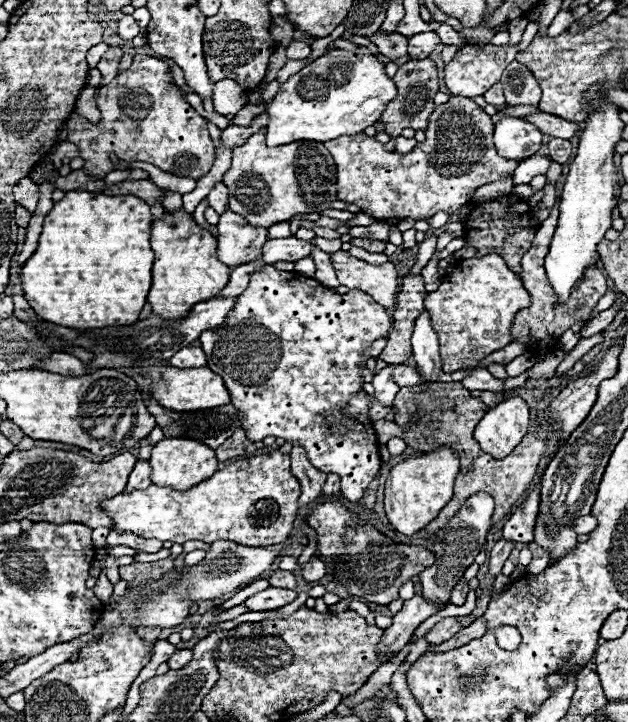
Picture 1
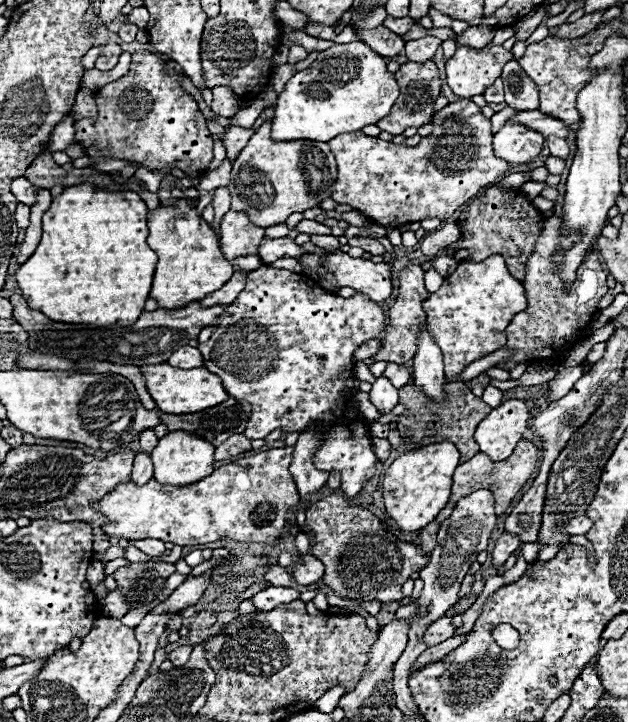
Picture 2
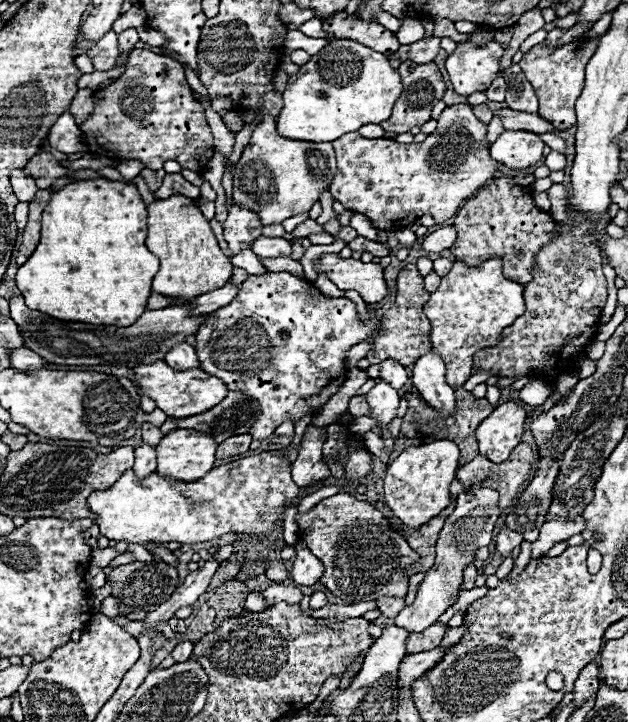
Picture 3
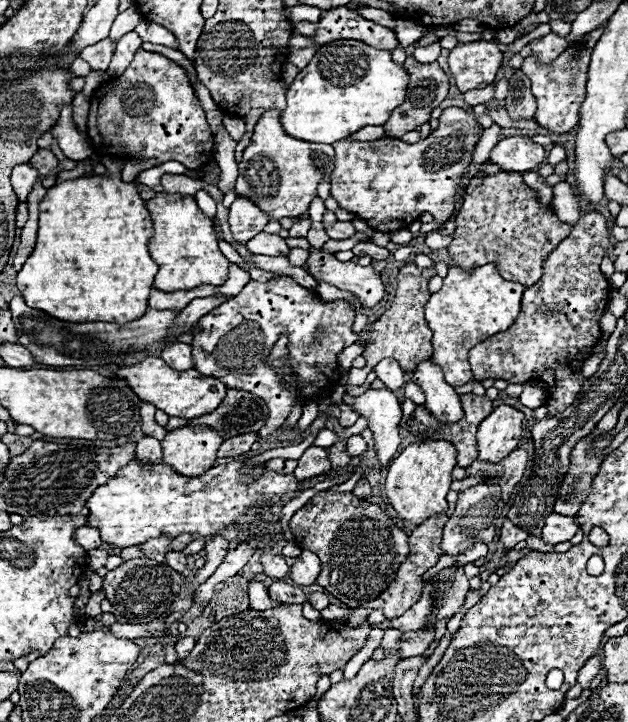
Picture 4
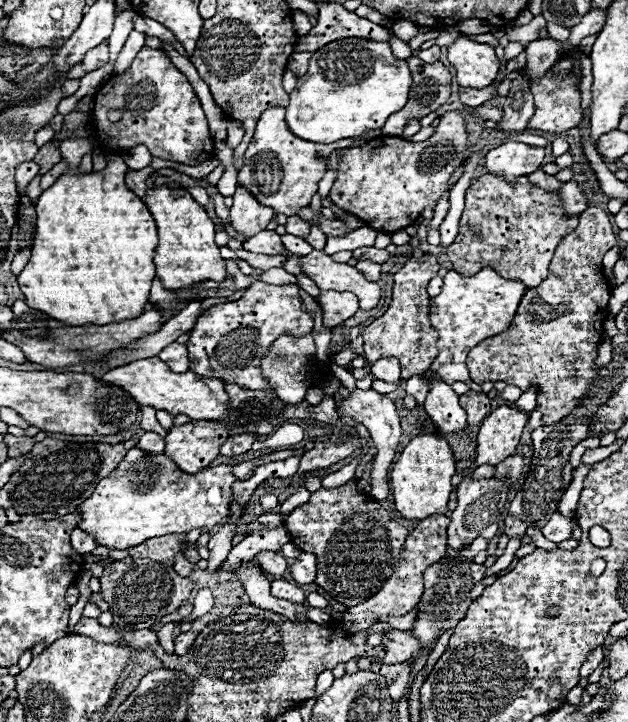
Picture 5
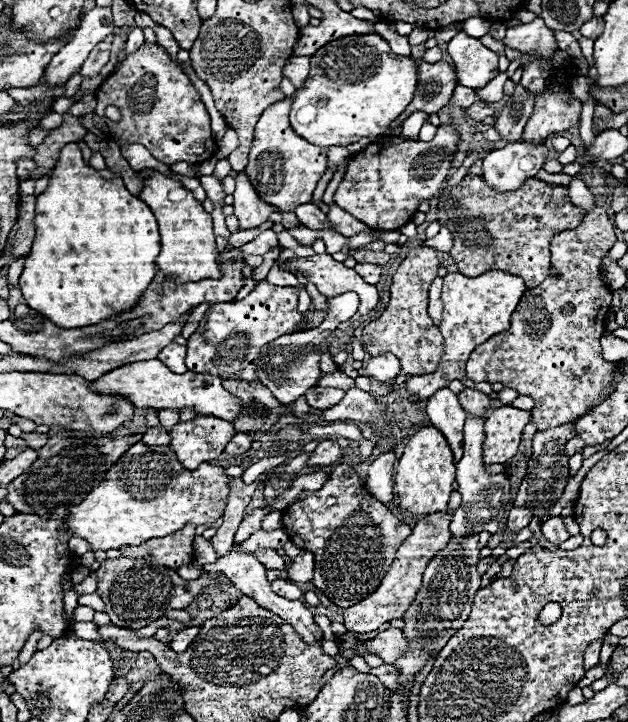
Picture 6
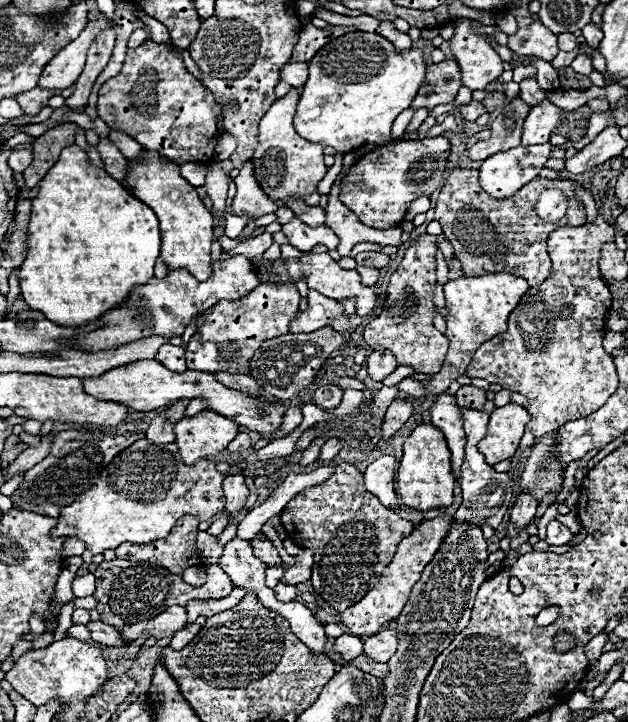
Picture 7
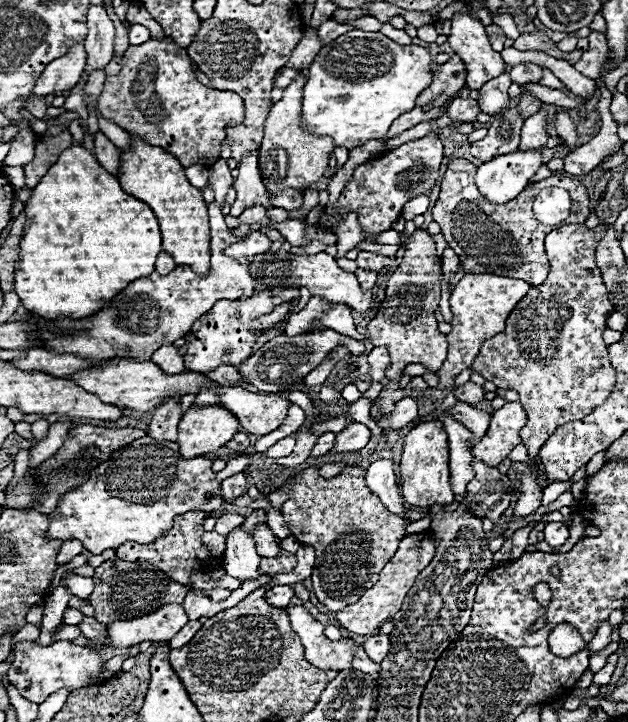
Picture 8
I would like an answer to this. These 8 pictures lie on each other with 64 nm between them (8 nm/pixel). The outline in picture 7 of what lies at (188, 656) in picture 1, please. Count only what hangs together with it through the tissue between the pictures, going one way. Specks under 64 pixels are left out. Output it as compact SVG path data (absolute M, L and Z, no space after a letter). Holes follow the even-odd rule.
M188 624L186 628L182 628L180 632L176 632L176 636L172 636L172 640L170 640L170 648L172 650L182 650L186 644L190 644L190 640L200 632L200 624Z

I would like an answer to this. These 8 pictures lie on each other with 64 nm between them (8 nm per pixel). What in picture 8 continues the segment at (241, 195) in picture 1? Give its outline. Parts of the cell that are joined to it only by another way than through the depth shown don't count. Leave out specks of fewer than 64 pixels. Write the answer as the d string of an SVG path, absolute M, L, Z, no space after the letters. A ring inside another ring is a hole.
M298 74L294 82L288 88L284 88L282 100L270 108L270 114L266 118L264 138L260 144L260 174L264 186L272 194L282 188L296 188L296 190L310 188L324 176L324 170L328 168L328 158L334 150L330 136L316 136L306 128L302 128L300 104L306 80L308 80L306 74Z

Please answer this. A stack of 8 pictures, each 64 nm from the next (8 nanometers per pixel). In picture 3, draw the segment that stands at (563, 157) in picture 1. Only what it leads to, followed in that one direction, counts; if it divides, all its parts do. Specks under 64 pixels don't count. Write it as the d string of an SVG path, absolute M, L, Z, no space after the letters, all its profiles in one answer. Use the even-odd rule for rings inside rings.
M540 134L540 140L542 140L546 146L550 146L552 150L558 150L558 152L564 152L564 150L566 150L564 140L558 138L556 134Z

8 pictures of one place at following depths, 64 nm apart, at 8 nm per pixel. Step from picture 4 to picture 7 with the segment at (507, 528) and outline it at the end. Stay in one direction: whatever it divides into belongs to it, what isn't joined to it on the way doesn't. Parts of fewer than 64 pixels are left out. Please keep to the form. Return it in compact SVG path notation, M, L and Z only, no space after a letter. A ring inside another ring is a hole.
M530 492L520 494L510 512L510 522L516 524L518 528L526 528L530 520L536 516L536 508L538 508L538 500Z

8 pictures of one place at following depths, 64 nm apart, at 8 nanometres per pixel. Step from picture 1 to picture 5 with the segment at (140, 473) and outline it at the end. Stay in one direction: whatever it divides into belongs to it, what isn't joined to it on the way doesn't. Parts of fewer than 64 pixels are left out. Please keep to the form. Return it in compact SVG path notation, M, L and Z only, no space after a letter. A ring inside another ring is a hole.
M144 432L140 436L138 448L142 448L144 452L150 452L150 454L160 454L160 452L164 452L164 438L156 432Z

